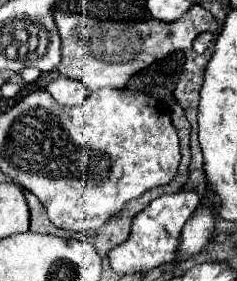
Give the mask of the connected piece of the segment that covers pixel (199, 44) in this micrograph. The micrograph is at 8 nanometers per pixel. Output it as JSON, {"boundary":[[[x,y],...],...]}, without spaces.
{"boundary":[[[202,32],[202,34],[198,34],[196,40],[194,40],[194,52],[206,54],[208,48],[212,46],[212,40],[214,40],[214,32]]]}

